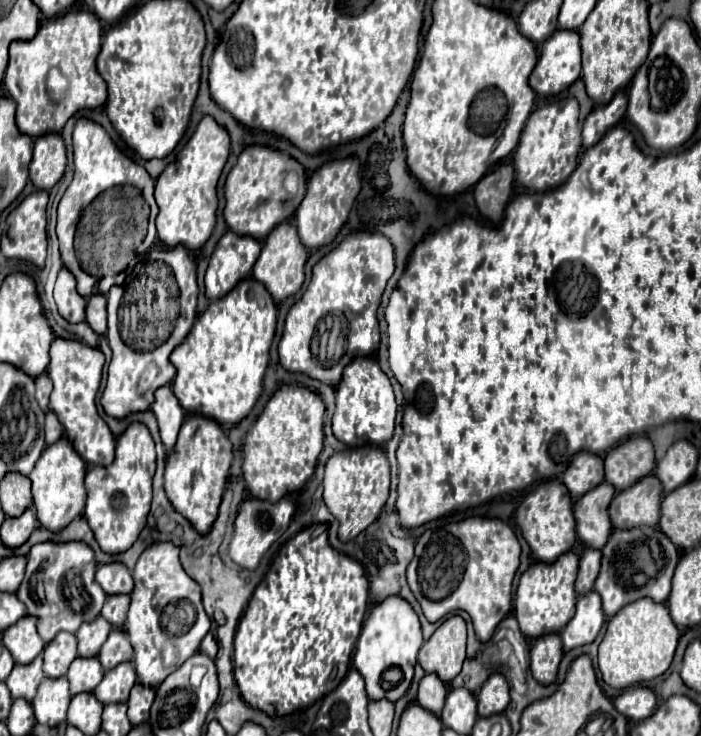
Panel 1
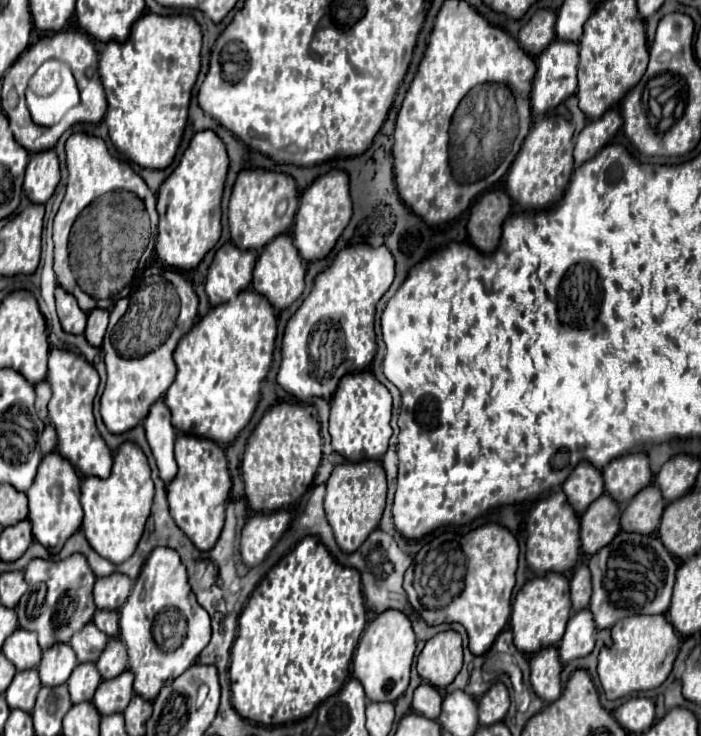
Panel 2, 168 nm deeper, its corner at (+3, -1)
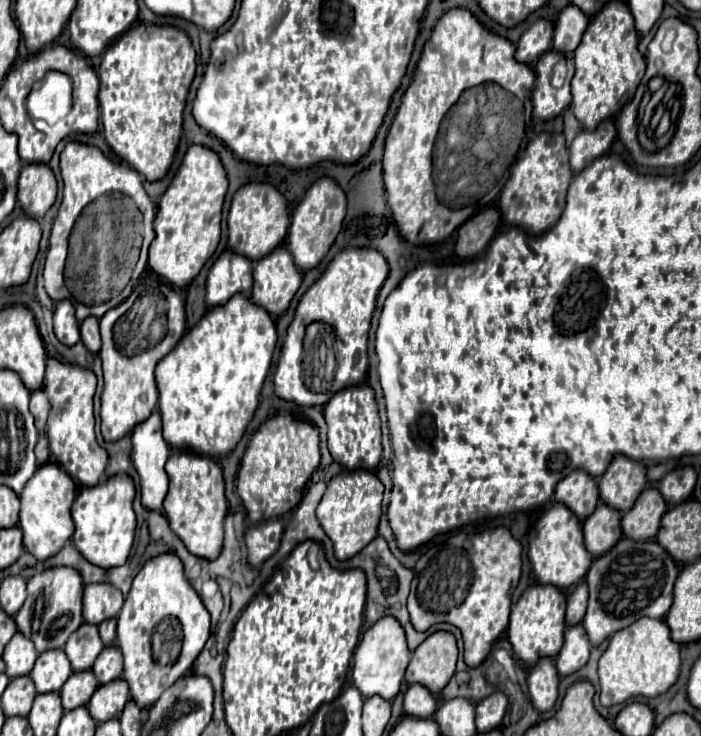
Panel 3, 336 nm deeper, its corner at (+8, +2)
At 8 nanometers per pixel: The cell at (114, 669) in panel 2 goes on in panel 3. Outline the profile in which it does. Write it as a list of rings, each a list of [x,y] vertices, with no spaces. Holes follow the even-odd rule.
[[[111,644],[111,646],[105,646],[101,650],[101,654],[97,656],[95,664],[93,664],[93,672],[99,680],[99,684],[107,684],[115,678],[121,676],[123,672],[123,660],[121,660],[121,650]]]

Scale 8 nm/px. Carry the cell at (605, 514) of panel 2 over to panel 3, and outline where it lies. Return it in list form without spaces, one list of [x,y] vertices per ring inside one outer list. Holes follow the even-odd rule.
[[[601,502],[597,504],[595,512],[583,522],[585,548],[593,558],[607,552],[623,536],[619,520],[621,520],[621,512]]]

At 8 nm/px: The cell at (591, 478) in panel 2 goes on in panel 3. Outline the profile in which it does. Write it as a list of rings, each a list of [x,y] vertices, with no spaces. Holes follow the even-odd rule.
[[[583,470],[571,472],[557,484],[555,500],[573,510],[579,520],[585,520],[599,502],[597,482]]]

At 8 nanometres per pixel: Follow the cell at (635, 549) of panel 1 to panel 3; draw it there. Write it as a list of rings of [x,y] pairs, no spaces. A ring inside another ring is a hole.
[[[621,538],[609,552],[605,552],[605,556],[595,558],[593,564],[589,566],[587,576],[585,576],[587,586],[589,586],[589,606],[587,606],[587,614],[583,620],[583,628],[587,630],[591,644],[603,642],[613,632],[627,628],[629,624],[633,624],[641,616],[663,618],[673,602],[673,584],[675,584],[677,574],[679,574],[679,568],[675,564],[675,560],[655,540],[637,542],[637,540]]]

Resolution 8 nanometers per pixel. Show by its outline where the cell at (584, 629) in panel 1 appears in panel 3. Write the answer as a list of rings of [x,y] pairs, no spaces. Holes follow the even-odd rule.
[[[581,624],[567,626],[563,648],[559,650],[557,660],[555,660],[559,674],[567,676],[567,674],[573,674],[575,670],[583,668],[589,660],[589,648],[591,648],[591,644],[589,644],[585,628]]]

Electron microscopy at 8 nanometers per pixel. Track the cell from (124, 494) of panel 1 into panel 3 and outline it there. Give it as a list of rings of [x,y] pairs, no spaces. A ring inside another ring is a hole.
[[[115,474],[93,488],[79,490],[71,508],[75,522],[73,544],[91,564],[99,568],[113,568],[127,562],[137,528],[133,500],[135,500],[135,482],[127,474]]]

